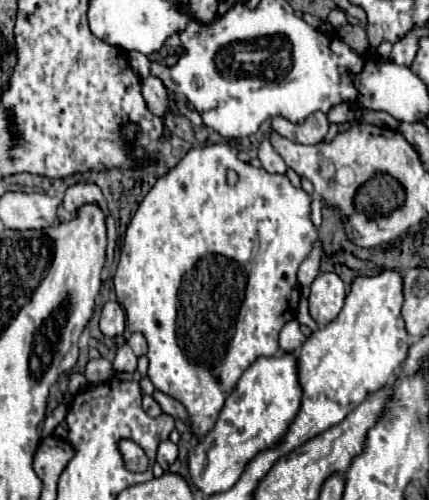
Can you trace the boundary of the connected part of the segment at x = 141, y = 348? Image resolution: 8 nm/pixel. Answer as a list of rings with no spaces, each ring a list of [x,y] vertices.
[[[132,333],[132,337],[130,337],[128,345],[132,347],[132,351],[134,351],[138,357],[146,353],[146,339],[144,339],[140,333]]]

